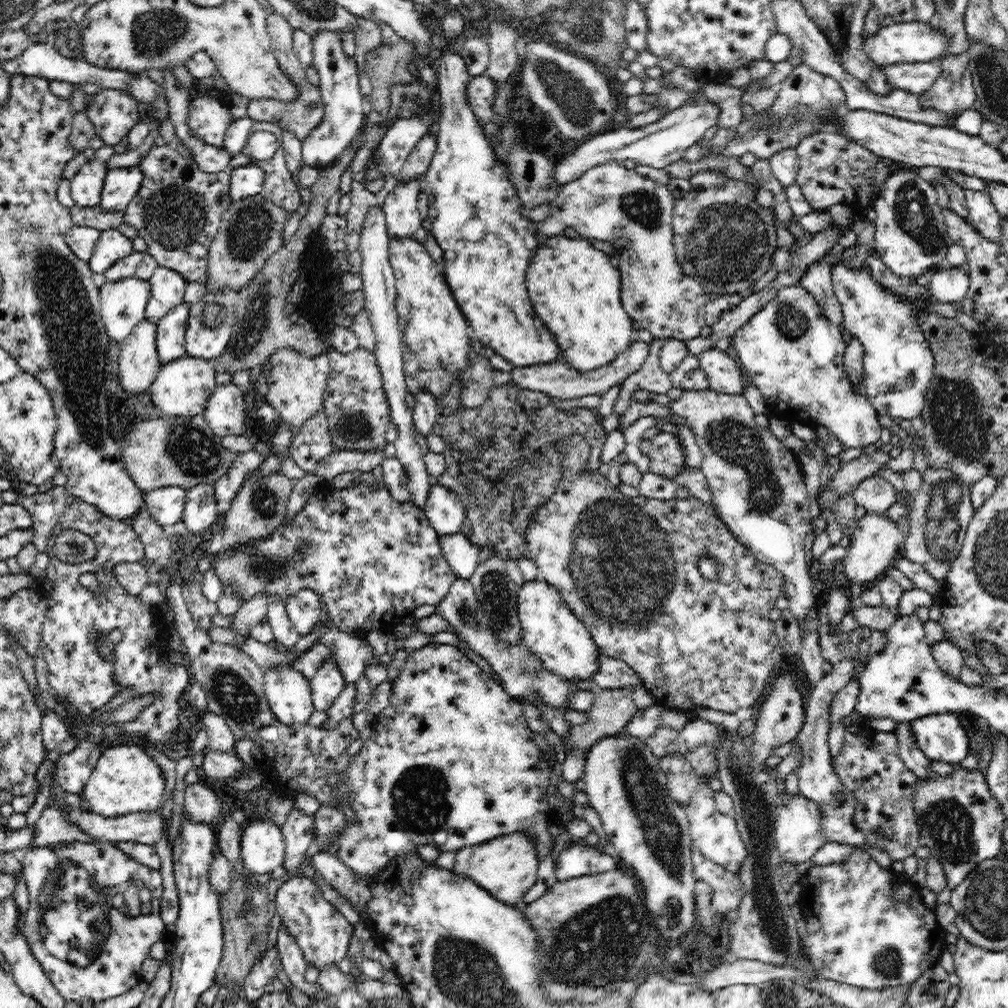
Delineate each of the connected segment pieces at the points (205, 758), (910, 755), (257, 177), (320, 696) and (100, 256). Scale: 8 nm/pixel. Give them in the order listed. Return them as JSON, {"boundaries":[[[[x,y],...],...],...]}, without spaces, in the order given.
{"boundaries":[[[[207,747],[202,751],[201,774],[209,781],[222,781],[233,778],[242,773],[244,766],[242,760],[238,759],[236,751],[216,752]]],[[[900,722],[896,725],[895,734],[898,737],[898,752],[904,765],[912,770],[918,781],[928,781],[934,776],[931,770],[931,762],[914,745],[913,738],[909,733],[909,723]]],[[[250,162],[243,167],[230,170],[229,197],[231,202],[238,202],[249,196],[261,194],[263,189],[264,171]]],[[[331,658],[322,664],[322,668],[314,674],[314,678],[311,678],[308,683],[313,710],[316,712],[326,712],[345,687],[343,678]]],[[[113,228],[101,231],[91,257],[87,260],[90,271],[104,275],[106,271],[116,265],[118,260],[132,254],[134,250],[128,239]]]]}

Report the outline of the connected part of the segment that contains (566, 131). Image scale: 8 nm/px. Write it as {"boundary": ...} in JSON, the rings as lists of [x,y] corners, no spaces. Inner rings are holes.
{"boundary":[[[546,41],[530,42],[525,58],[526,62],[524,62],[520,72],[523,87],[532,102],[546,114],[550,114],[563,138],[584,142],[584,140],[587,140],[587,136],[591,137],[600,130],[606,130],[606,124],[612,121],[614,114],[616,114],[616,98],[612,96],[610,84],[601,74],[600,68],[595,62],[582,56],[576,56],[564,47],[557,49]]]}

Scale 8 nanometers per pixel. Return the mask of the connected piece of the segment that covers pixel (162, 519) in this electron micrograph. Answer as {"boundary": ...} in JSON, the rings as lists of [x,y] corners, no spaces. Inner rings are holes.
{"boundary":[[[177,486],[156,488],[145,493],[145,508],[160,526],[174,525],[181,521],[185,492]]]}

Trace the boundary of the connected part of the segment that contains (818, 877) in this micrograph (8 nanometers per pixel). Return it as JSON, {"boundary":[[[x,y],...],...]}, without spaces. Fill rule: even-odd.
{"boundary":[[[855,847],[852,856],[840,864],[818,865],[810,868],[804,875],[804,885],[802,887],[802,900],[797,902],[795,910],[799,917],[806,921],[806,930],[808,932],[807,940],[808,951],[811,954],[811,964],[816,972],[820,973],[824,978],[834,982],[855,986],[860,990],[881,989],[889,986],[898,986],[899,984],[914,983],[920,978],[923,972],[932,968],[934,964],[938,964],[943,949],[946,948],[947,937],[943,933],[943,929],[936,922],[933,909],[924,905],[921,894],[921,887],[911,880],[906,874],[897,875],[892,870],[886,870],[874,859],[870,859],[868,853],[862,850],[862,847]]]}

